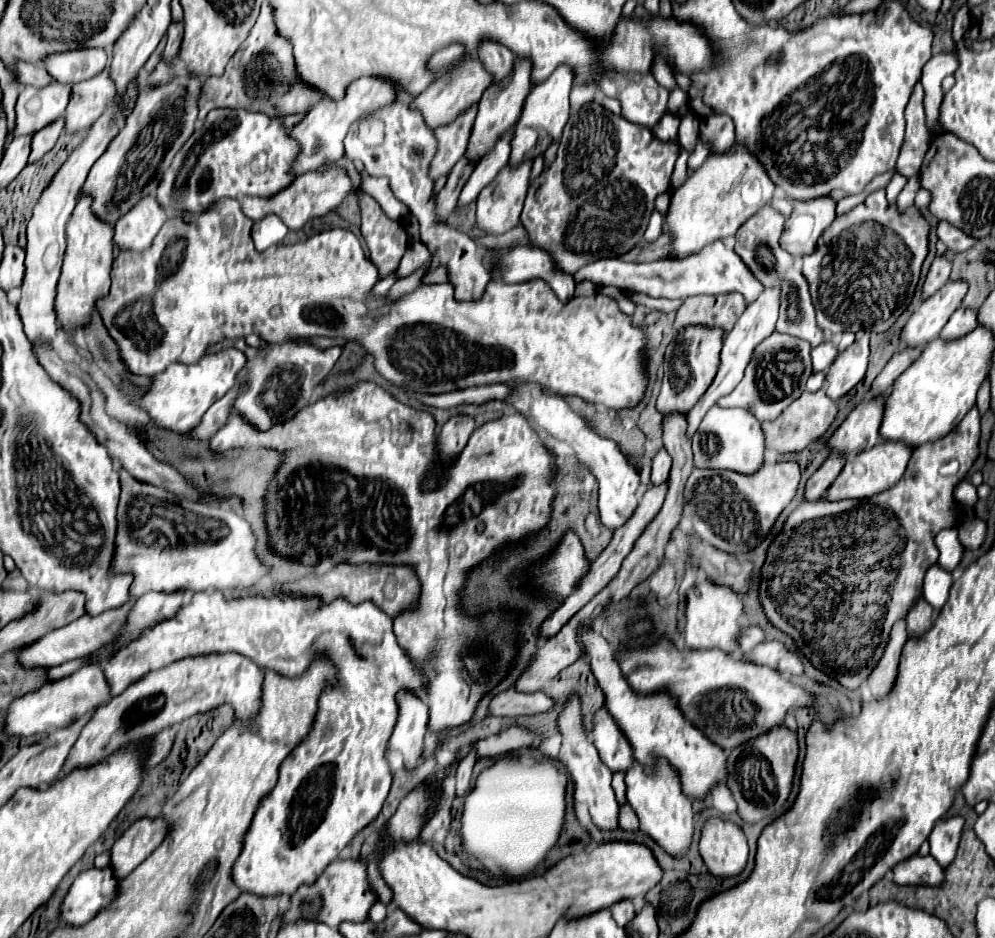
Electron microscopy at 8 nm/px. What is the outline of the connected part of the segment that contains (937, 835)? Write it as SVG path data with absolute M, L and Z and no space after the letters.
M951 817L947 821L939 821L933 827L929 835L929 845L931 855L937 859L941 867L953 861L953 853L957 853L957 845L961 839L961 829L963 829L963 817Z

